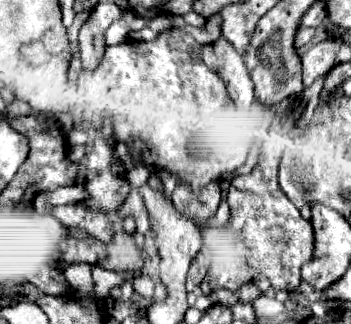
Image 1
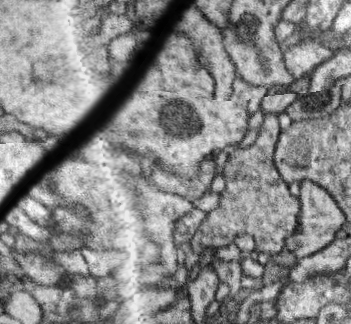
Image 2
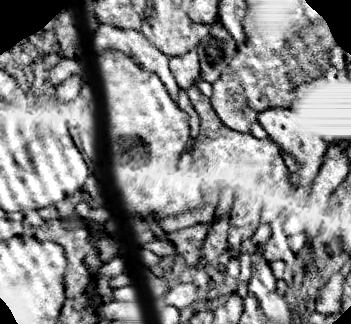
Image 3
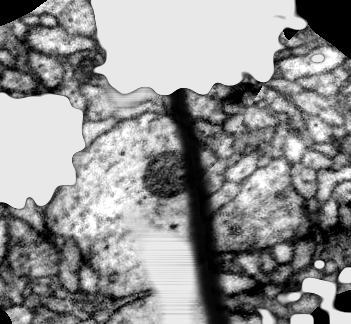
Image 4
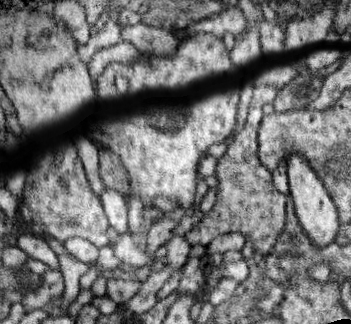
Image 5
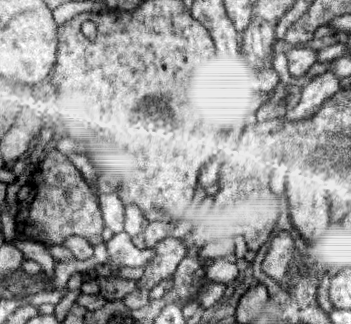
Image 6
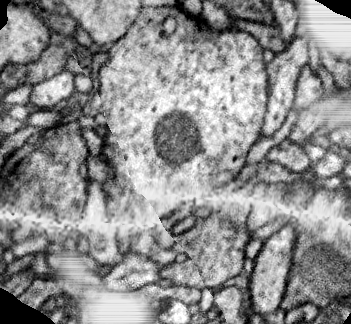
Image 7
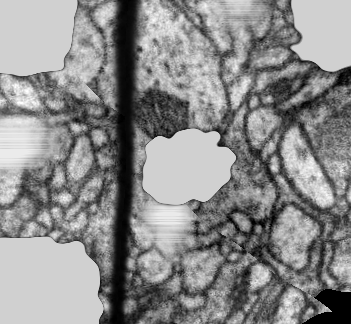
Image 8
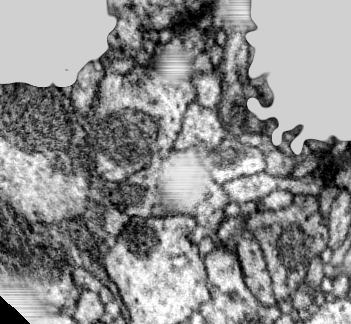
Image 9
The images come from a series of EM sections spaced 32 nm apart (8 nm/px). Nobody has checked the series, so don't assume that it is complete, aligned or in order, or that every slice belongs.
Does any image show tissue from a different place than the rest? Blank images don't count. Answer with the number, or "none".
9

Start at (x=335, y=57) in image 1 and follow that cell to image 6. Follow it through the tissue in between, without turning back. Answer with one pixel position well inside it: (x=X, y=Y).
(x=301, y=59)

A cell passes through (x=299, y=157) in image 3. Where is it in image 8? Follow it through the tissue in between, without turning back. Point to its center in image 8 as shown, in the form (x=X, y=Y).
(x=302, y=167)

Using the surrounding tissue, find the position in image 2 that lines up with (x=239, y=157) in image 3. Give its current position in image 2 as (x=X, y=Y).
(x=265, y=191)

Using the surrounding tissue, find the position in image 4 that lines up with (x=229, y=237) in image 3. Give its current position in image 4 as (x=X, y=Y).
(x=219, y=123)

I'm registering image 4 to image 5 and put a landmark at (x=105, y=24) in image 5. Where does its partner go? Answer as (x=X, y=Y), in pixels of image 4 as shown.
(x=70, y=306)

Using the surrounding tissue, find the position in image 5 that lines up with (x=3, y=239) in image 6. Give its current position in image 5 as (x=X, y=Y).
(x=5, y=239)

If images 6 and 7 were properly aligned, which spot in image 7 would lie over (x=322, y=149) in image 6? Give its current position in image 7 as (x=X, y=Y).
(x=324, y=251)

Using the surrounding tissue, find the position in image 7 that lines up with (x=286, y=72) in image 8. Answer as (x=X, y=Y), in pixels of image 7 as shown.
(x=299, y=177)

